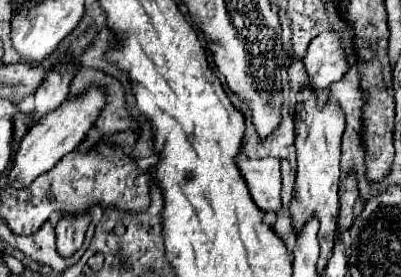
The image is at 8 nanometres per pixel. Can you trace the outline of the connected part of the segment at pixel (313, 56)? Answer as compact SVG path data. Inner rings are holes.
M327 31L315 37L305 57L301 59L305 65L305 71L309 75L309 83L313 89L329 87L331 83L339 81L347 73L347 61L343 53L343 43L339 33Z

